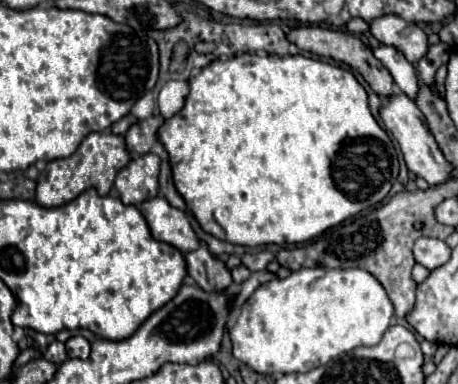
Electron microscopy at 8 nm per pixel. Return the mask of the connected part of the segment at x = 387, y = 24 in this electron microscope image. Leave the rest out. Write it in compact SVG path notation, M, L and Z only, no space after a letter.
M381 16L381 20L373 20L369 26L381 44L397 48L409 62L419 62L429 50L427 34L417 24L409 24L399 16Z

